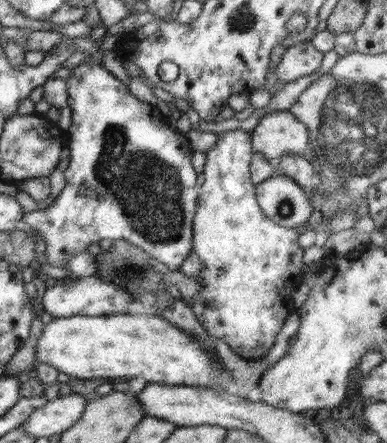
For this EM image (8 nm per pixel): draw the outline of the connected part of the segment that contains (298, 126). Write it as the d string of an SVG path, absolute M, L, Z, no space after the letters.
M288 110L267 113L250 132L254 151L263 153L269 163L287 154L310 155L309 131Z

